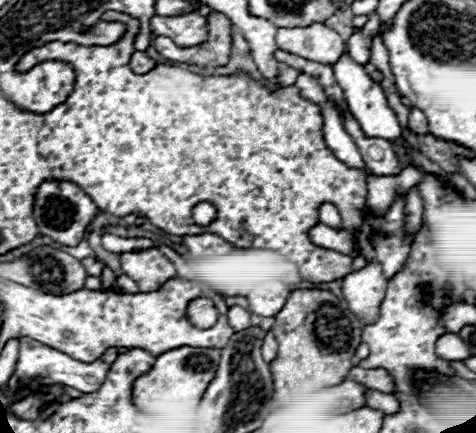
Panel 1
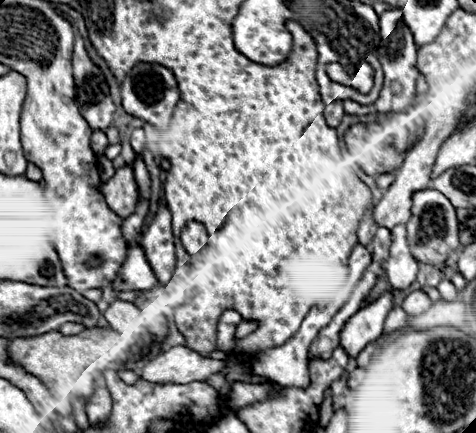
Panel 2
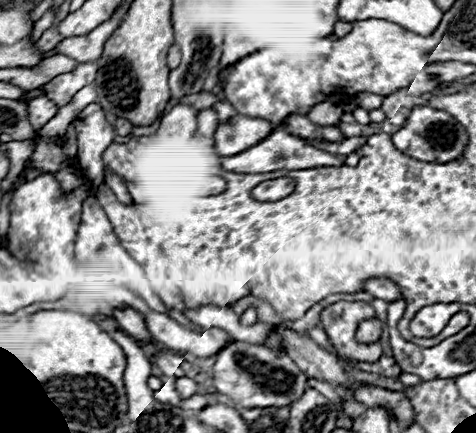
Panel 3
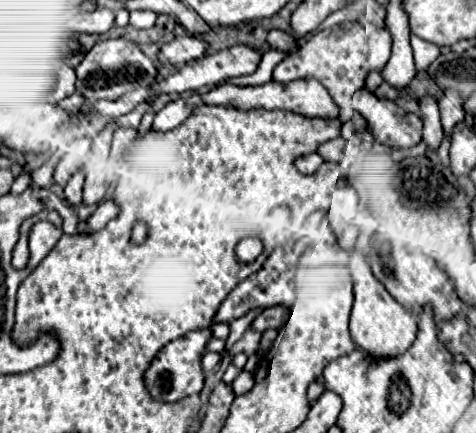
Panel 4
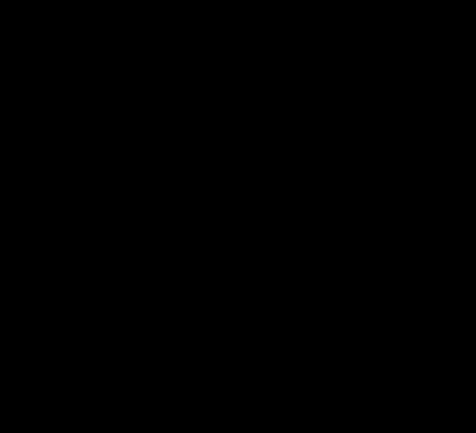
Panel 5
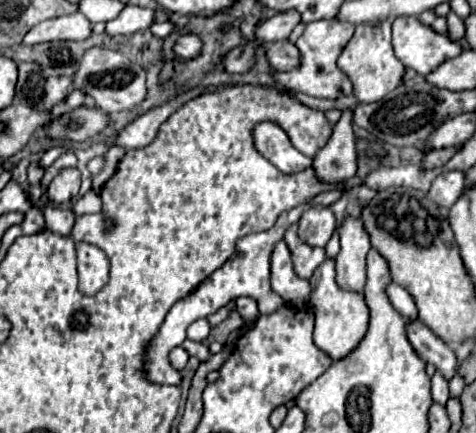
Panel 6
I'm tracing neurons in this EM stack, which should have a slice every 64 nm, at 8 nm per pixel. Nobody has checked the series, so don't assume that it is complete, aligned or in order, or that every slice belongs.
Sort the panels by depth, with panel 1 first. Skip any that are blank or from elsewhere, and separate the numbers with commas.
1, 2, 3, 4, 6

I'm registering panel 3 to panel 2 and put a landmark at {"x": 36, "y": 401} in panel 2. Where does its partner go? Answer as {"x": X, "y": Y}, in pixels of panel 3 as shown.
{"x": 110, "y": 24}

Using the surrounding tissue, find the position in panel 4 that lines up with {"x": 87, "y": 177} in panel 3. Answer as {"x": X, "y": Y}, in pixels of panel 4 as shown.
{"x": 361, "y": 95}

